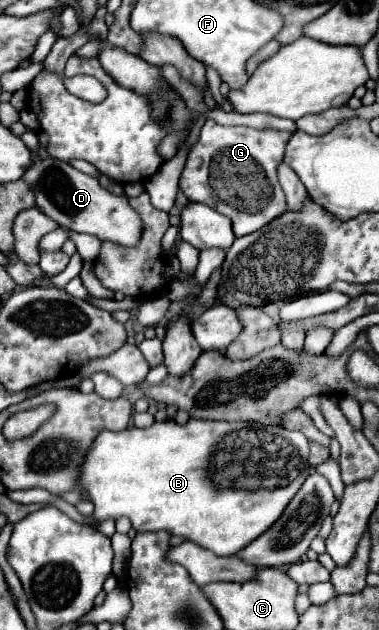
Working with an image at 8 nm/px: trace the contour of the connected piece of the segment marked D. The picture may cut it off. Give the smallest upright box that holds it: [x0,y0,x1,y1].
[23,158,143,246]

